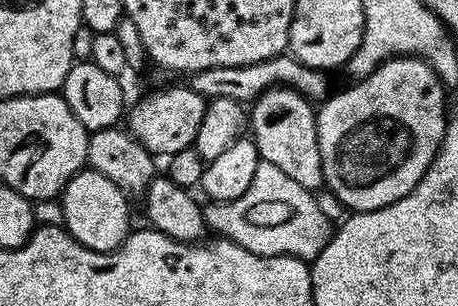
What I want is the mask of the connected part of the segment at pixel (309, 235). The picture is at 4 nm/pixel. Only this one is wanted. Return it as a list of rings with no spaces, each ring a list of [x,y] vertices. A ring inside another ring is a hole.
[[[260,159],[258,170],[254,170],[254,182],[250,182],[250,190],[233,200],[212,202],[204,208],[204,222],[209,229],[216,231],[217,237],[233,240],[238,246],[250,250],[259,256],[296,256],[299,260],[311,262],[328,244],[328,238],[334,228],[330,217],[322,214],[319,199],[309,189],[298,186],[294,178],[282,174],[278,166]]]

